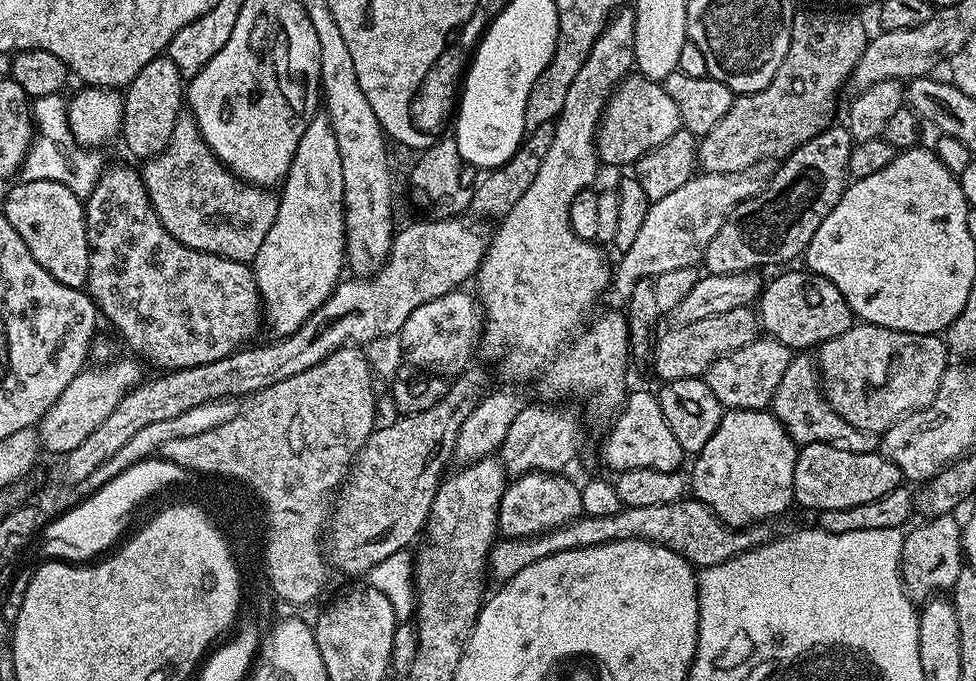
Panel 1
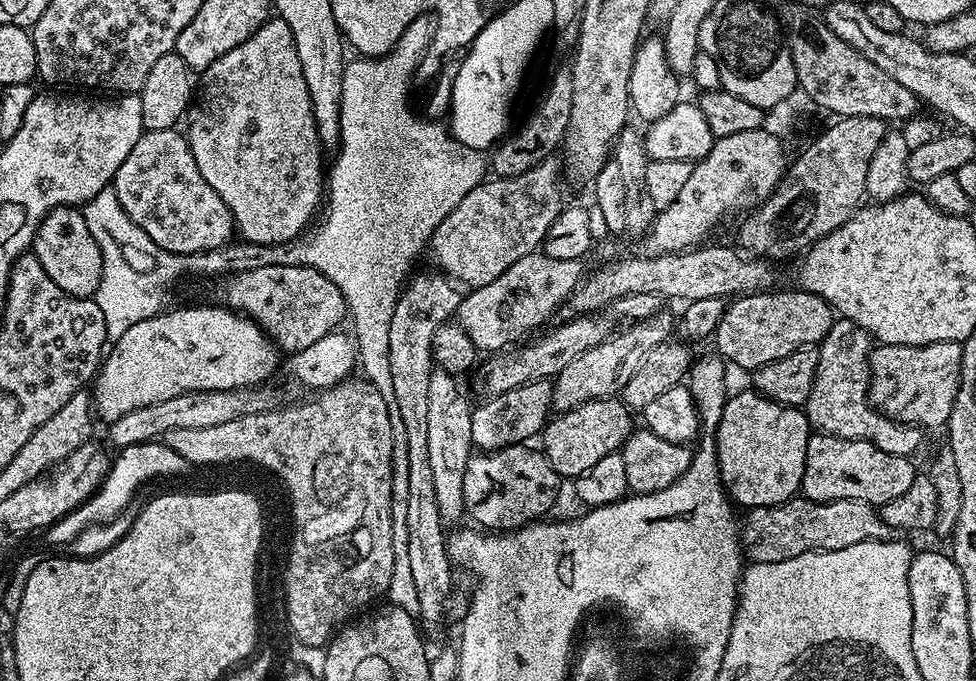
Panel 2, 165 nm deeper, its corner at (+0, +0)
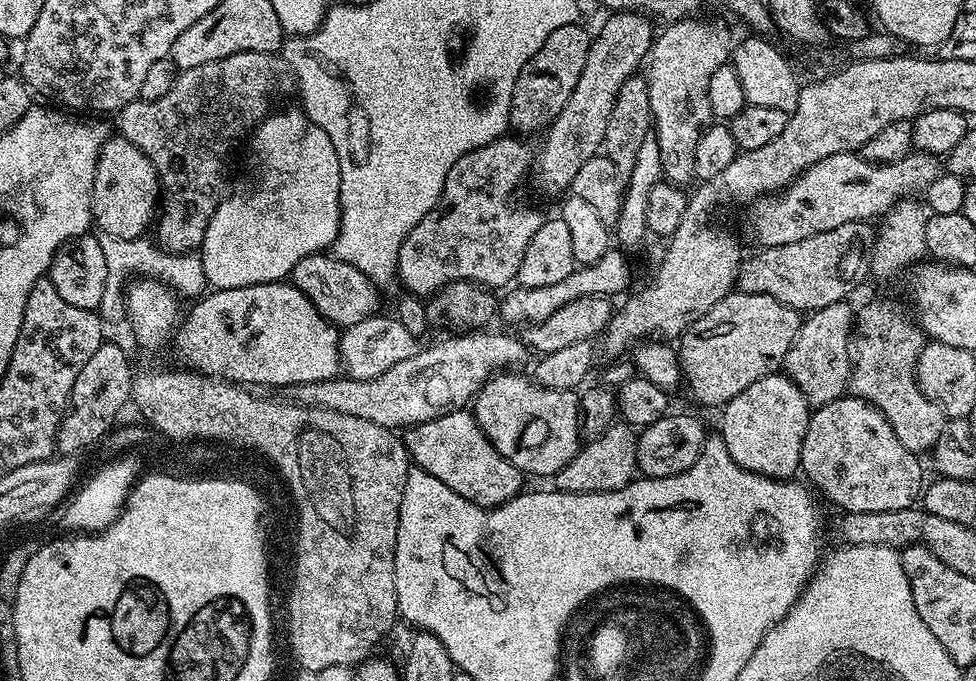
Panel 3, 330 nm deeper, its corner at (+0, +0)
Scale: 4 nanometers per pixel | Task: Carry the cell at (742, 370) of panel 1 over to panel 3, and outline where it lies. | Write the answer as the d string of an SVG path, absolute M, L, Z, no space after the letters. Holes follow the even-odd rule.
M839 300L830 306L811 313L801 323L800 334L786 354L782 365L783 375L789 376L802 390L813 409L821 408L845 395L848 375L852 373L852 337L854 335L854 308L851 303Z

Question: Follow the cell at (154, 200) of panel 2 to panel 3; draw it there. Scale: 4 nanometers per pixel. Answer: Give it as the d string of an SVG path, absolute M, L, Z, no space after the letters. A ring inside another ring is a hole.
M116 134L105 140L94 170L92 219L100 232L118 240L139 240L158 210L160 177L146 154L134 142Z

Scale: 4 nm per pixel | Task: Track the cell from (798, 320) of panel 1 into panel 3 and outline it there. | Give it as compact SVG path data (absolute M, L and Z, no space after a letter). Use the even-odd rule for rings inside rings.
M733 290L723 296L678 340L683 375L700 404L723 406L758 378L779 373L790 346L800 334L801 313L766 294Z

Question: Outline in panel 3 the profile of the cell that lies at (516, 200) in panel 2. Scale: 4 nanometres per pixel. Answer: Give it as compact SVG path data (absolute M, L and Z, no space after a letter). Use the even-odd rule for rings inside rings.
M613 11L600 28L600 33L592 36L592 45L586 54L586 66L582 66L582 78L578 78L578 86L574 86L574 94L570 94L570 102L554 118L554 122L549 124L543 133L544 145L540 152L534 156L534 180L544 192L567 193L574 182L574 174L578 174L578 169L590 158L594 158L604 147L604 135L606 134L606 122L610 118L610 110L614 110L614 98L618 98L618 90L626 78L630 78L637 73L636 68L645 63L648 54L652 50L654 31L652 32L653 21L642 11Z

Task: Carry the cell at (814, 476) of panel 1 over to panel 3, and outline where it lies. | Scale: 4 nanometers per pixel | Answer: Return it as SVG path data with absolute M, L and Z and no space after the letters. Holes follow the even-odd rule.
M845 394L834 402L823 404L809 415L808 429L802 438L800 472L808 475L807 483L821 497L824 495L830 503L837 504L844 512L906 510L921 499L922 489L926 484L920 460L917 453L906 450L906 446L898 442L894 430L890 430L890 422L886 422L884 415L874 405L857 396Z

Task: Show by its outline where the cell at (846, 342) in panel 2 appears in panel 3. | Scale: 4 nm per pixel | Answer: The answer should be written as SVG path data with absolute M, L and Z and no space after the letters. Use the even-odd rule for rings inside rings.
M868 304L864 309L857 311L854 316L854 335L852 337L852 373L848 375L847 391L872 404L884 415L886 422L890 422L890 430L894 430L898 442L906 446L906 450L917 454L931 453L932 448L942 435L942 426L945 422L944 411L940 404L936 404L922 390L916 381L916 360L923 350L926 337L920 331L920 325L908 320L892 304Z

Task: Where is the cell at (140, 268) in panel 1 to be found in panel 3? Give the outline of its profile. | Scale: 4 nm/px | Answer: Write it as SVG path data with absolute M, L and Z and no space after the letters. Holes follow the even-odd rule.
M327 251L302 258L302 262L294 266L290 280L298 290L302 290L302 294L306 294L306 298L310 298L310 302L314 302L314 310L318 310L318 314L336 325L337 329L346 330L354 326L354 322L377 315L379 308L376 307L380 304L380 296L376 293L379 292L378 285L366 278L358 266L350 266L350 262L342 262Z

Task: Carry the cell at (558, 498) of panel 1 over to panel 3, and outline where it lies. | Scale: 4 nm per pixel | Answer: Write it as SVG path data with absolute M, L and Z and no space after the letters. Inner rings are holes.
M471 411L442 414L430 422L413 424L403 433L402 439L415 467L426 470L426 474L438 478L438 482L446 482L454 494L483 508L496 508L519 496L525 487L525 473L519 472L494 450Z

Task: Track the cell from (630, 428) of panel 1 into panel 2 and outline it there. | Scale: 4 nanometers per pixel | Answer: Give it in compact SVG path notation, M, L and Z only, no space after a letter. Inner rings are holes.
M609 398L606 400L591 400L571 408L569 412L553 415L542 429L544 457L554 466L561 478L581 476L594 462L606 458L606 454L620 452L628 437L634 431L632 425L633 413L624 405L623 399Z

